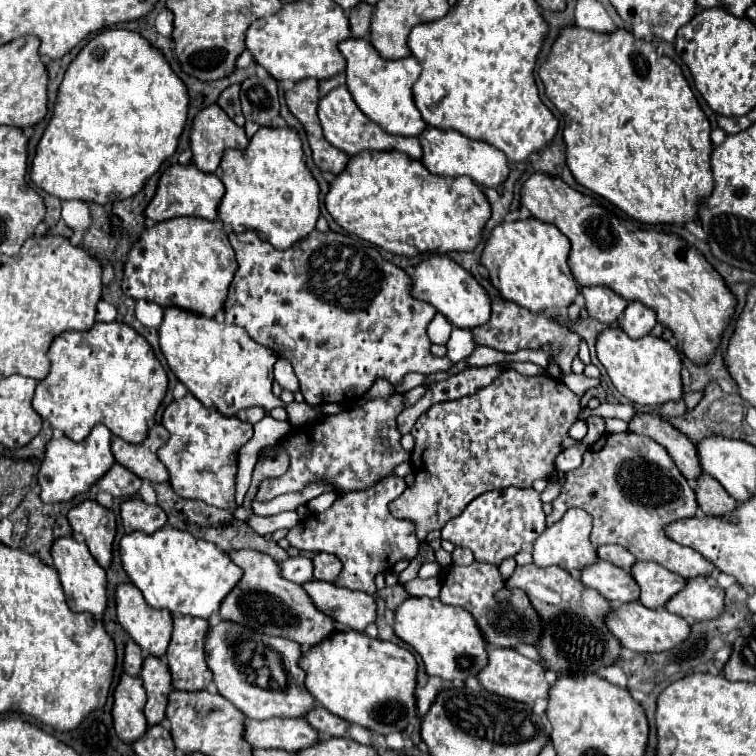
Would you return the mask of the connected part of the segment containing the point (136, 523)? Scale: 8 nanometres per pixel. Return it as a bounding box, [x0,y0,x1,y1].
[120,499,168,533]

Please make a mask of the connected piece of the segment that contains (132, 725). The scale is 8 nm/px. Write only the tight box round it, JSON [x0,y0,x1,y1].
[112,673,148,743]

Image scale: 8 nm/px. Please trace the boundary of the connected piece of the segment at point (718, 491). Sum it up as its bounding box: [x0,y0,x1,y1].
[696,473,738,517]

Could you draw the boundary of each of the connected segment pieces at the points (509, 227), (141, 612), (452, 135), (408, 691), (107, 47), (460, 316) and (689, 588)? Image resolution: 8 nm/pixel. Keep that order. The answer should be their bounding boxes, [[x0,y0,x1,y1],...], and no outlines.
[[482,217,580,313],[116,587,172,657],[418,127,510,187],[302,631,416,733],[30,29,190,203],[412,255,492,329],[666,575,724,621]]

